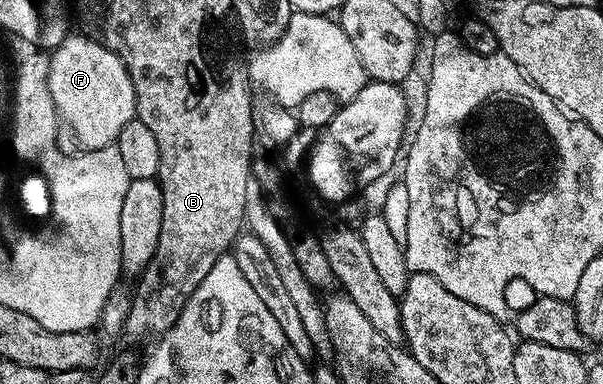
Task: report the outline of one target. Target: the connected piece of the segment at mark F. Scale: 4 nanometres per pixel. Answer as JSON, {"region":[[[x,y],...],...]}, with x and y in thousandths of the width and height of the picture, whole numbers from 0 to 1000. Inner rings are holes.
{"region":[[[126,86],[109,94],[100,115],[86,122],[85,138],[80,143],[78,229],[96,315],[91,370],[104,401],[158,396],[164,385],[189,378],[197,344],[227,302],[224,234],[214,190],[194,141],[176,130],[166,107],[156,104],[139,86]]]}

